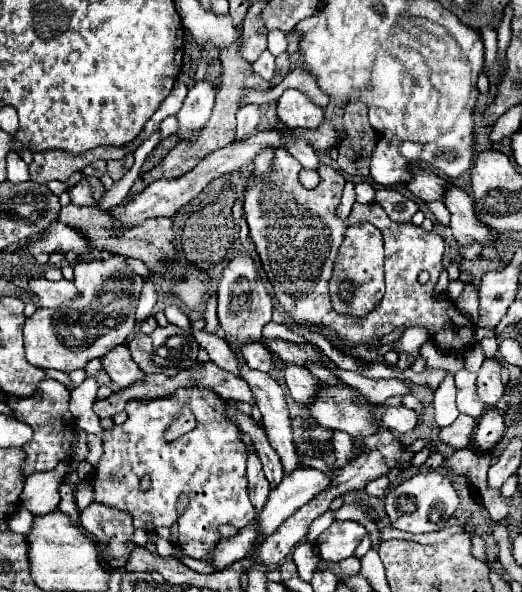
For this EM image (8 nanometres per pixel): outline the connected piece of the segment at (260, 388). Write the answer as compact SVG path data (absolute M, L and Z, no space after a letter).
M236 357L236 361L238 361L242 379L250 385L250 389L256 397L256 405L262 413L264 431L268 435L270 445L276 449L276 453L282 459L284 473L294 471L298 467L298 459L296 459L296 451L294 451L284 389L268 373L248 369L248 365L244 365L244 361L240 361L240 357Z

